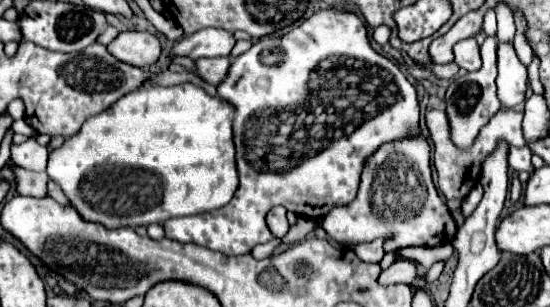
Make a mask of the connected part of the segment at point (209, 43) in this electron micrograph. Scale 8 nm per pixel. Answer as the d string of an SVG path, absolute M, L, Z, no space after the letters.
M203 29L193 35L185 35L175 43L169 57L189 57L193 61L201 57L225 57L231 53L235 39L221 29Z

